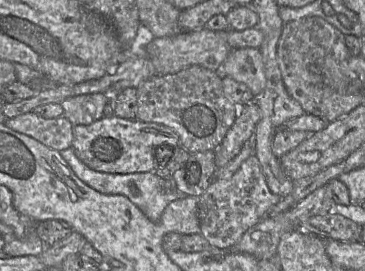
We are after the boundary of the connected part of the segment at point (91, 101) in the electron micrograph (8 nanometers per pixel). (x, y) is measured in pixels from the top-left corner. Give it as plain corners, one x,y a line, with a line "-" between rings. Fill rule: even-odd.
91,93
69,97
61,105
64,116
73,126
89,125
105,117
104,109
108,101
107,94

